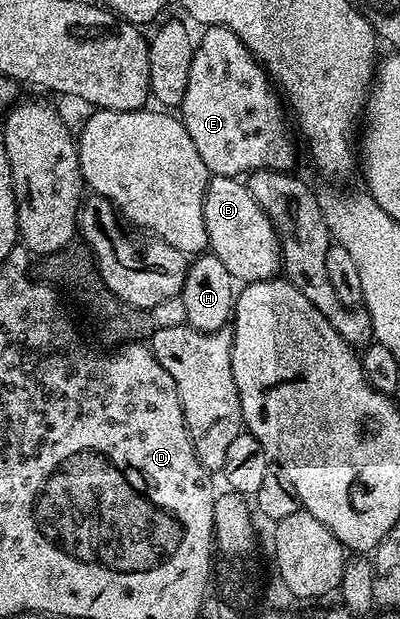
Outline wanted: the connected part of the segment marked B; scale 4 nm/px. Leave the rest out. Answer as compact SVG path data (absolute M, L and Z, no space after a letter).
M223 175L211 176L202 199L202 216L209 237L209 250L223 262L235 282L255 283L275 278L281 272L281 239L266 211L252 197L246 185Z

